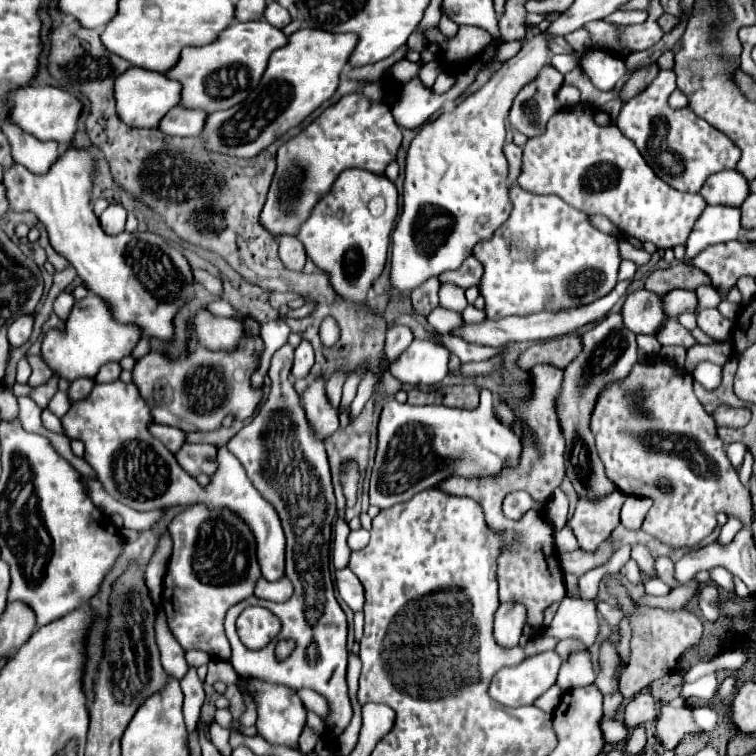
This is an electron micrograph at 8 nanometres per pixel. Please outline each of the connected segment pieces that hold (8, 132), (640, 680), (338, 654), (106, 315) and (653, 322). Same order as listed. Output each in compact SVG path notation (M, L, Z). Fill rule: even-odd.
M2 125L4 135L12 145L12 157L32 173L48 173L54 159L60 157L56 141L38 141L36 137L20 131L16 125Z
M610 577L606 581L606 589L618 601L620 609L624 611L630 623L632 623L631 651L628 666L627 669L624 669L622 677L620 677L620 693L626 699L632 699L634 693L638 693L640 689L644 689L652 681L672 673L674 667L676 667L676 659L685 651L697 646L703 635L704 628L698 617L694 617L692 613L688 613L684 609L666 611L666 609L640 605L638 601L632 601L626 585L616 577Z
M288 343L274 353L268 371L272 381L270 395L262 401L252 421L228 441L228 451L242 463L252 485L268 503L272 503L282 519L286 535L286 577L294 585L294 595L288 603L274 605L270 601L254 601L254 597L248 597L228 609L224 625L232 647L230 663L242 679L260 679L266 683L286 685L290 689L310 687L326 697L330 713L324 717L322 739L328 745L336 745L352 717L352 703L346 685L348 625L346 615L334 597L330 577L330 533L332 521L336 519L336 497L332 491L324 445L316 439L310 421L306 421L300 397L288 379L292 359L294 347ZM260 603L282 621L282 633L268 643L266 649L250 651L238 641L236 619L244 607ZM280 639L294 639L296 643L294 651L282 661L276 659L276 645Z
M94 293L86 295L82 301L76 301L68 321L66 329L50 329L42 339L42 359L44 363L58 375L60 379L74 381L80 377L94 379L98 369L108 361L120 361L126 355L132 353L140 339L140 331L136 325L120 325L112 319L110 309L106 303L96 297Z
M646 289L630 293L620 313L624 325L632 333L656 333L660 321L666 317L662 311L662 297Z

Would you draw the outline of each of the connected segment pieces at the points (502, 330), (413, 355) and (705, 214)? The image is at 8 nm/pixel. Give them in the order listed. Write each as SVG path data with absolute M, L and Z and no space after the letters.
M618 281L616 287L602 299L590 303L590 305L578 305L578 309L560 309L560 311L540 311L540 313L532 313L526 317L504 317L498 321L486 319L482 323L474 323L474 325L464 325L460 327L454 335L462 337L468 343L480 343L480 345L504 345L504 343L518 343L518 341L546 341L546 339L554 339L554 337L562 337L568 335L576 329L582 329L588 323L596 323L602 317L606 317L606 313L612 311L612 307L624 297L624 293L628 291L628 285L632 281Z
M414 339L412 345L388 367L406 385L436 385L448 375L450 351L430 339Z
M708 205L694 223L694 229L686 241L684 259L690 261L702 249L726 241L734 241L740 237L740 209L726 205Z

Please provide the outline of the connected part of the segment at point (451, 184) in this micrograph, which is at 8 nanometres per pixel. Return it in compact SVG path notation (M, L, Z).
M528 37L526 43L522 45L522 49L520 49L510 61L506 61L506 63L502 65L502 69L496 71L496 73L492 75L492 79L490 79L484 87L480 87L476 93L468 95L468 97L466 97L460 105L456 105L452 111L444 111L444 113L440 113L434 121L428 121L426 125L420 127L420 131L418 131L418 135L414 137L414 141L412 141L412 145L410 145L410 149L408 149L408 155L406 155L404 193L402 193L404 205L402 205L400 221L398 221L398 225L396 225L394 233L392 233L392 247L394 247L394 249L392 249L392 275L390 275L390 279L392 279L392 285L394 285L396 289L400 289L400 291L412 291L412 289L416 289L418 285L422 285L422 283L424 283L428 277L432 277L432 275L440 275L442 271L448 271L448 269L458 269L458 267L462 265L462 261L472 253L472 247L474 247L480 239L492 237L492 233L508 219L512 205L510 205L510 199L508 199L508 185L506 185L506 181L504 181L506 175L508 175L508 161L506 161L506 157L504 157L504 153L502 153L504 137L506 137L504 117L506 117L506 113L508 113L508 109L510 109L516 93L520 91L520 87L522 87L524 83L528 83L528 81L536 75L536 71L538 71L542 65L546 65L546 63L550 63L550 59L548 59L548 47L546 47L544 37L534 37L534 39Z

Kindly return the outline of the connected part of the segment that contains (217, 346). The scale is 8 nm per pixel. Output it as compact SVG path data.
M198 311L196 333L206 349L232 353L238 349L238 341L244 337L244 327L240 321L214 317L208 311Z

